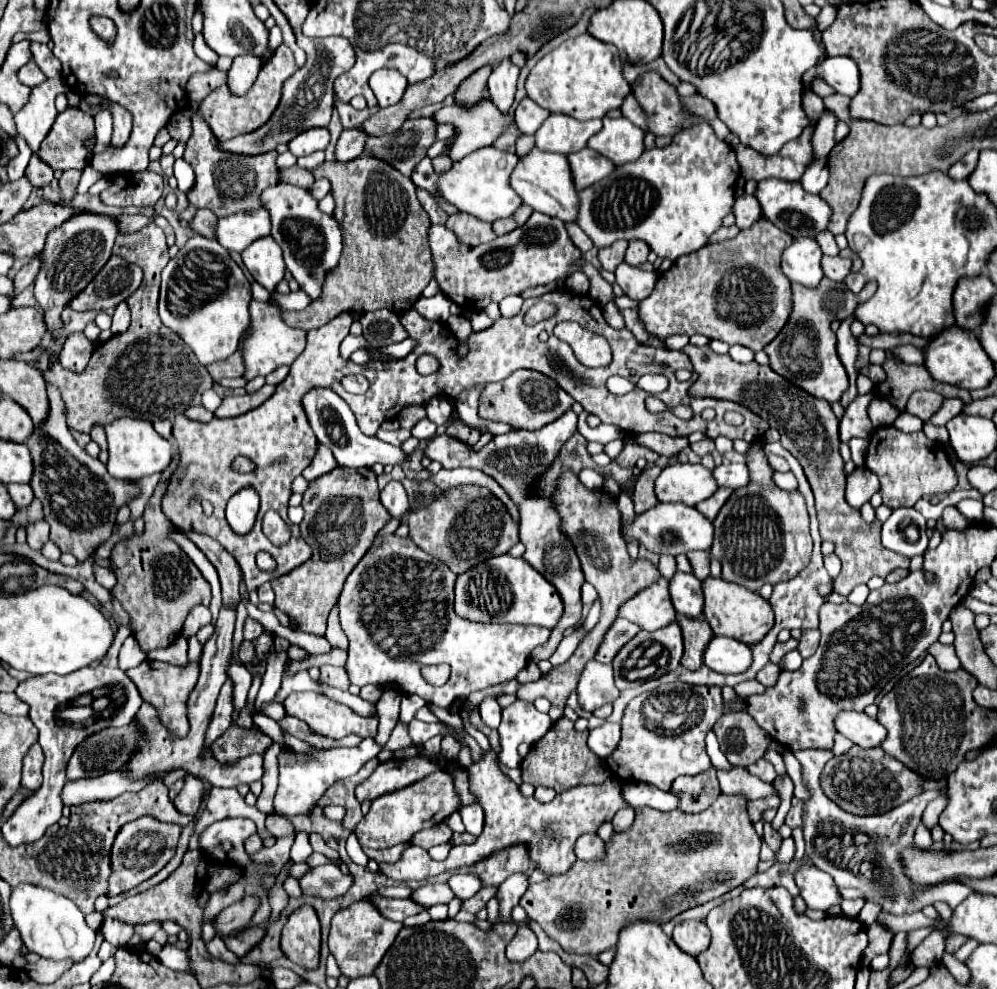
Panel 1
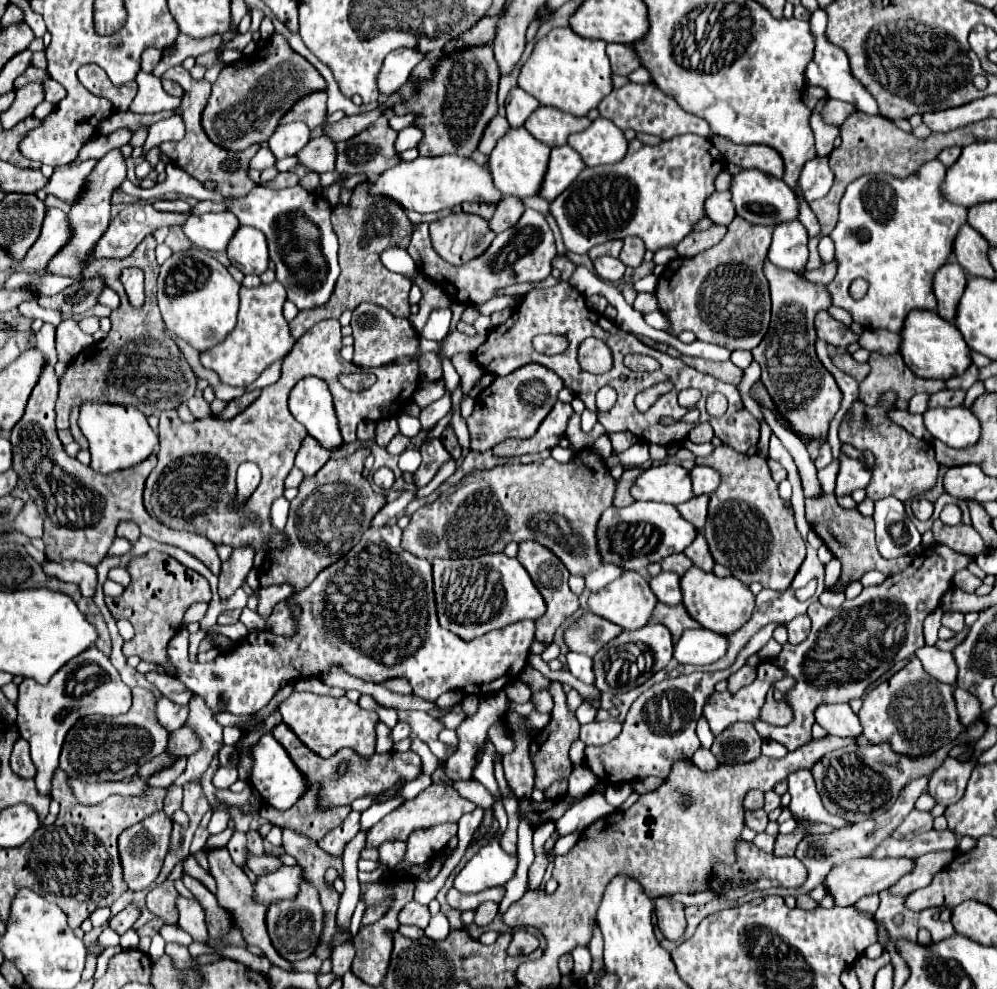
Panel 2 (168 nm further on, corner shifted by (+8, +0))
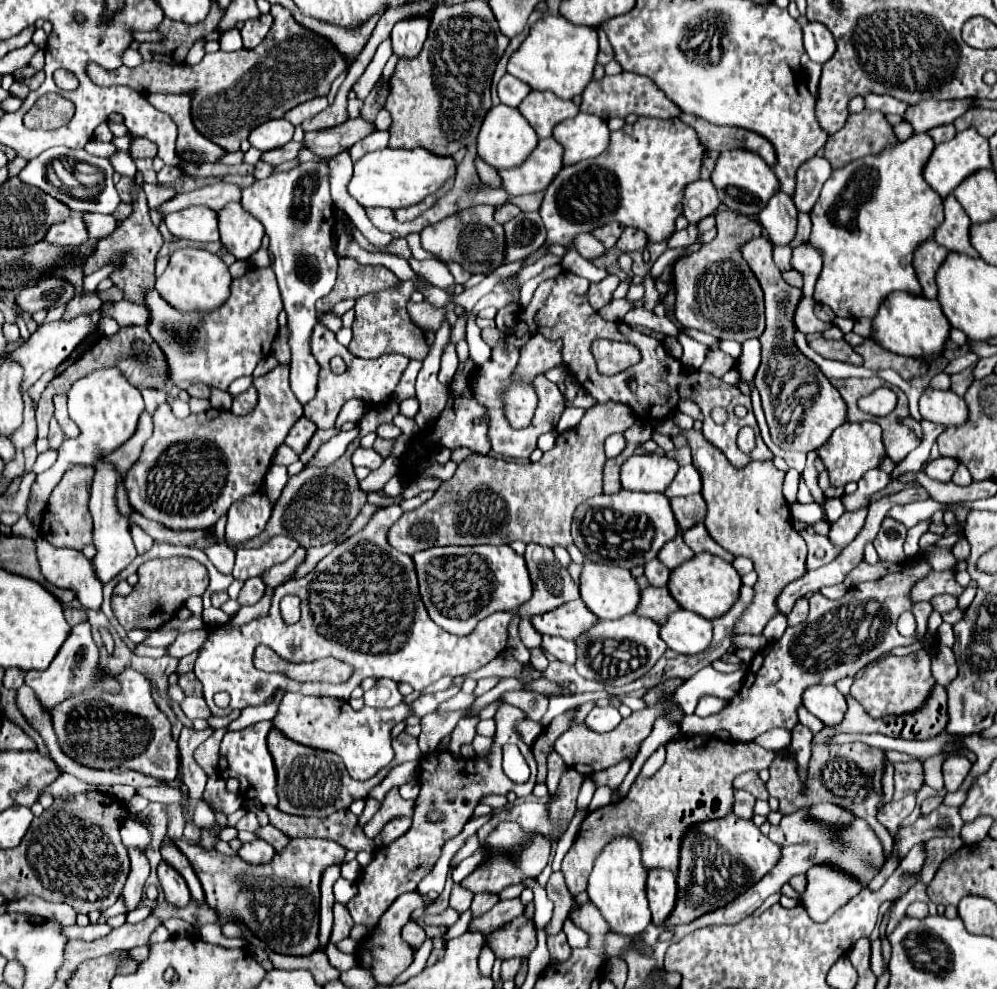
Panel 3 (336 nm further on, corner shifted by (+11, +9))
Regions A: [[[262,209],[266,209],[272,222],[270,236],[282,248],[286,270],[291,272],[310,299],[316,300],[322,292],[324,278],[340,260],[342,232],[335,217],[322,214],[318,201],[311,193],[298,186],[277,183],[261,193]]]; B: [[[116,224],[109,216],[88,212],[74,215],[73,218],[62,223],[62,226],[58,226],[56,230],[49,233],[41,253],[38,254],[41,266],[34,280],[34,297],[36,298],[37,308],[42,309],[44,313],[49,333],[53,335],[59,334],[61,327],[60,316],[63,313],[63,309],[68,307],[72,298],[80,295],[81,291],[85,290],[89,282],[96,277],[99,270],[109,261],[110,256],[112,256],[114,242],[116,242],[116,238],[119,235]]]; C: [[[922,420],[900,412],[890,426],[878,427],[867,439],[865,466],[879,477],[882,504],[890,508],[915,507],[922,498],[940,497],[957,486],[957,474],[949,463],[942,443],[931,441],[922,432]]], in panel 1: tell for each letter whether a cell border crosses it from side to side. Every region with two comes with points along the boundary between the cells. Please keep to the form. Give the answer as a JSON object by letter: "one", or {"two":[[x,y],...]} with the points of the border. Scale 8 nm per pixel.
{"A":"one","B":"one","C":{"two":[[890,426],[906,432],[921,431]]}}

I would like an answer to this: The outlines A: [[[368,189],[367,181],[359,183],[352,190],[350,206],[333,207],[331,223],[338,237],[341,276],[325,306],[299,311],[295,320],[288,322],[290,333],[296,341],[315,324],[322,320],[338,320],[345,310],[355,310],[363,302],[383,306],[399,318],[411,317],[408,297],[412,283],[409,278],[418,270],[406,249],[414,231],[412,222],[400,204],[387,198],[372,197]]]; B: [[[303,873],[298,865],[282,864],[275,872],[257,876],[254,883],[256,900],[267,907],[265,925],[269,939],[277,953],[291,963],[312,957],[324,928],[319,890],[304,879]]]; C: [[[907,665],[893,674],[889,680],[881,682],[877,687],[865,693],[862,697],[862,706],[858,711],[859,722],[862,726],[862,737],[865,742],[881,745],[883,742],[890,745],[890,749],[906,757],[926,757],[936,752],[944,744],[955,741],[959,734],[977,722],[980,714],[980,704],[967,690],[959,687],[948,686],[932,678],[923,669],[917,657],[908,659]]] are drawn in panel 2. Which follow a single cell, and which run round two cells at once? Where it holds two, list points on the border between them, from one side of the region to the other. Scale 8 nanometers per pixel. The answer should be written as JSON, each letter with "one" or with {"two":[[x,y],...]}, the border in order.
{"A":{"two":[[405,248],[390,245],[380,253],[379,259],[391,271],[408,278]]},"B":{"two":[[304,880],[299,884],[295,895],[274,900],[267,907]]},"C":{"two":[[955,687],[952,696],[957,716],[964,728]]}}

